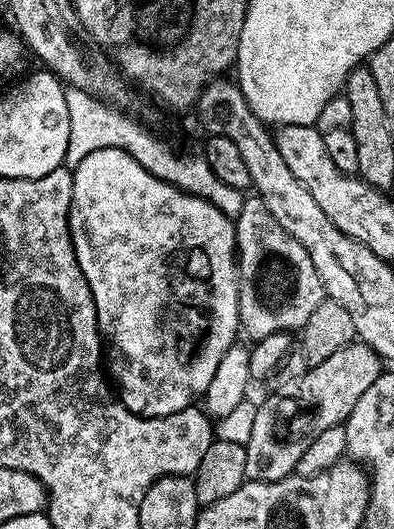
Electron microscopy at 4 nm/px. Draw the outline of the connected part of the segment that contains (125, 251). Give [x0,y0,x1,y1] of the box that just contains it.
[70,149,240,419]

